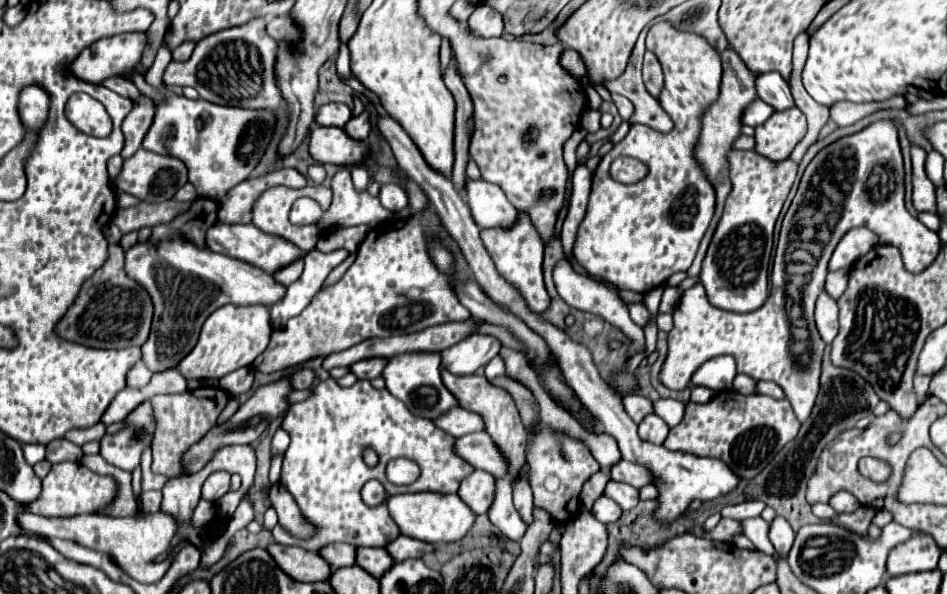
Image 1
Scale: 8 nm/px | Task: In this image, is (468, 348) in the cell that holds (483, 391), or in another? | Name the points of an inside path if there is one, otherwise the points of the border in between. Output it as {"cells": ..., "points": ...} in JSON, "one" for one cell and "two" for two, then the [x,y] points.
{"cells":"two","points":[[442,368],[445,368],[447,371],[449,371],[450,374],[457,375],[457,377],[469,376],[480,373]]}

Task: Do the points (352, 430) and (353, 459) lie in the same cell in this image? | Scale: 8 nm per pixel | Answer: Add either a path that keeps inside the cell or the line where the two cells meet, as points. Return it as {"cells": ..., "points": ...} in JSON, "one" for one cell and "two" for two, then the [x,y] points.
{"cells":"one","points":[[343,452]]}

